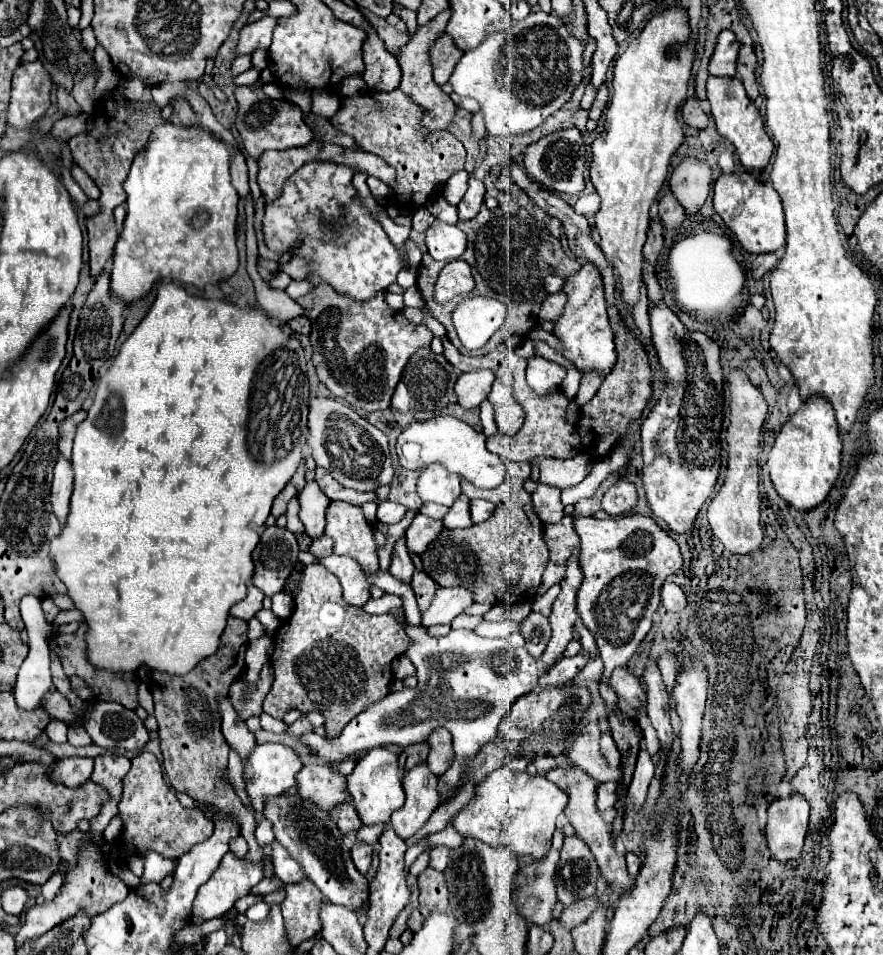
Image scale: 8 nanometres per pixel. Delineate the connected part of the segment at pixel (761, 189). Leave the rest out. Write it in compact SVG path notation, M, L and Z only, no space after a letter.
M722 173L714 183L714 211L724 219L738 243L748 253L772 253L786 241L784 209L776 189L770 183L758 181L750 173Z

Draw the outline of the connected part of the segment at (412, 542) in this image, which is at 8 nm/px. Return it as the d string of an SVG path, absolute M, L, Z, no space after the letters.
M418 513L412 521L412 525L406 529L406 543L408 549L416 555L424 553L428 543L436 539L436 535L442 531L442 519L430 519L422 513Z

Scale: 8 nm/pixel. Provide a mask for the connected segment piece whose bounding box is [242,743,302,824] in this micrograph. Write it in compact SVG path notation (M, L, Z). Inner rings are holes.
M280 743L256 745L256 749L250 751L248 759L246 759L244 765L242 765L242 777L244 777L244 783L246 783L244 789L246 789L248 797L250 797L250 803L252 803L254 809L256 809L256 820L258 824L263 819L264 801L266 801L268 797L278 797L278 795L282 795L286 789L294 787L294 783L296 783L294 777L296 777L296 773L298 773L300 769L302 769L300 757L298 757L292 749L288 749L288 747L280 745Z

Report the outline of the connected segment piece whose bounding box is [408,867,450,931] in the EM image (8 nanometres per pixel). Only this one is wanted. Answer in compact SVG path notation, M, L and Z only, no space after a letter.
M426 867L420 873L418 885L420 885L420 907L416 911L412 911L412 915L408 919L408 929L412 929L412 931L418 931L422 927L424 917L432 909L446 911L448 897L450 897L448 885L446 885L446 875L434 867Z

